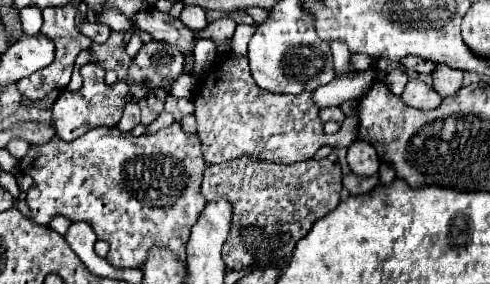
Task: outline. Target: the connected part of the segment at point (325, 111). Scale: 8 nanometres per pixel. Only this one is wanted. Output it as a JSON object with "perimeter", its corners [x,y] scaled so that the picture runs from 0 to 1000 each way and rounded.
{"perimeter":[[[665,377],[653,384],[651,412],[659,433],[667,433],[671,426],[690,430],[694,437],[700,433],[706,408],[694,384],[694,377]]]}

